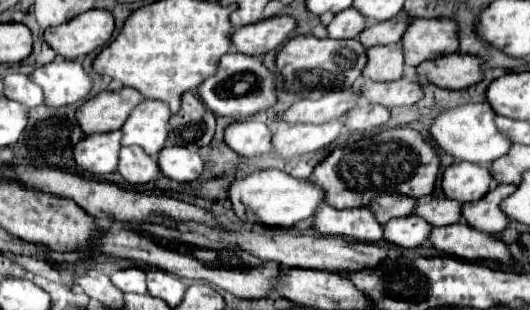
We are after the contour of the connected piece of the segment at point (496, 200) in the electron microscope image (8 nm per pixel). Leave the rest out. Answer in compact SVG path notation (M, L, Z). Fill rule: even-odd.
M498 184L478 202L462 204L462 220L484 234L500 234L508 224L506 214L500 210L500 202L514 190L514 184Z

